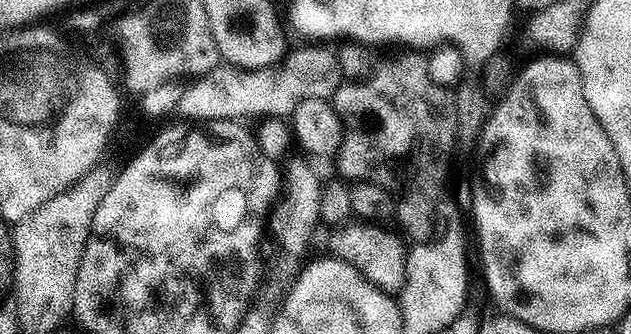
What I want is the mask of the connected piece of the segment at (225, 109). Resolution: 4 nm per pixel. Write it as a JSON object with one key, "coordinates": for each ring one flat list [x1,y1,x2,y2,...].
{"coordinates":[[304,44,301,50,289,49,284,57,274,66,258,68,257,70,241,70,238,66,221,64,215,66,209,74,201,74,191,84,184,86,182,100,178,111,181,119,193,122,213,122,214,120,248,120,244,118,287,119,302,104,302,100,331,99,335,90,342,85,342,75,338,68,338,60,331,49,323,50,320,44]]}

